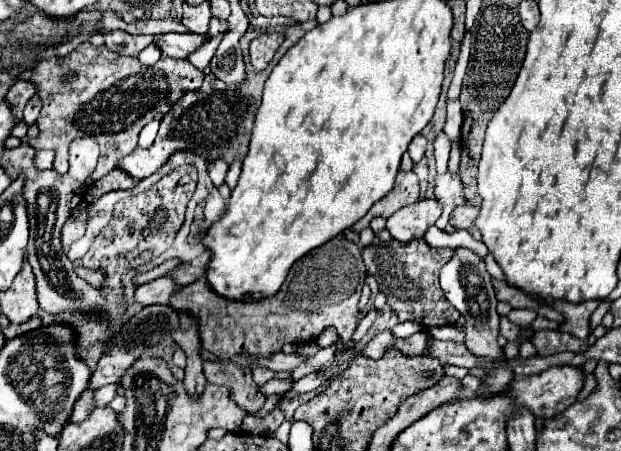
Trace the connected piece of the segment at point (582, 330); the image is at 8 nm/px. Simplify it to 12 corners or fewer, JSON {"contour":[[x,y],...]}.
{"contour":[[554,300],[566,330],[580,340],[590,336],[588,320],[600,302]]}

